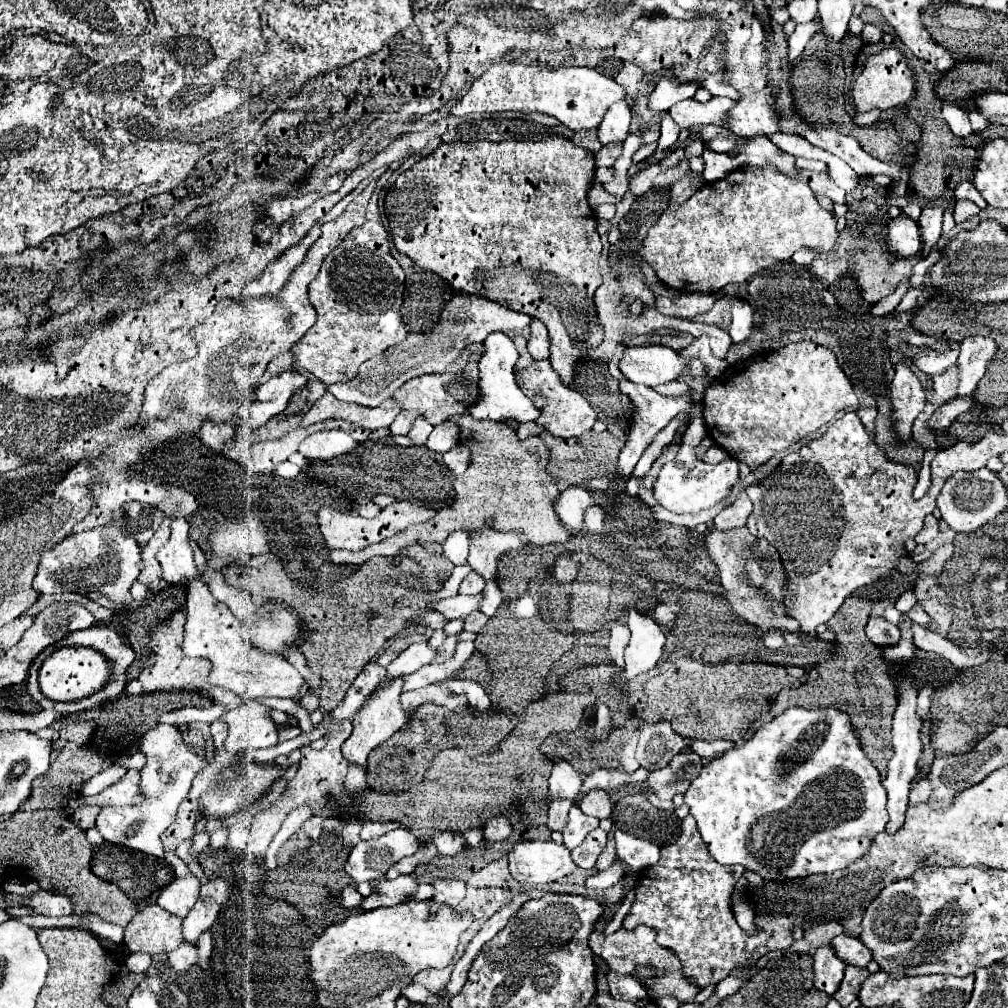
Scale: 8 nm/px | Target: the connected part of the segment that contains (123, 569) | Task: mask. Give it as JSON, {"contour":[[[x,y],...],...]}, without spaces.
{"contour":[[[123,510],[119,518],[105,526],[83,530],[79,534],[69,534],[67,538],[63,538],[63,542],[41,554],[41,562],[33,578],[33,588],[39,594],[63,594],[73,592],[73,586],[82,586],[80,594],[99,591],[109,600],[119,602],[119,610],[115,610],[117,614],[129,610],[129,604],[133,602],[129,588],[139,576],[141,546],[131,534],[125,532],[125,522],[127,512]]]}

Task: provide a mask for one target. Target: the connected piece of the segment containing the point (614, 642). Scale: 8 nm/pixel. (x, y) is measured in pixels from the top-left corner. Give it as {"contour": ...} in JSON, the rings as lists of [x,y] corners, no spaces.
{"contour":[[[617,626],[611,630],[611,636],[609,636],[609,656],[613,660],[613,664],[621,670],[623,668],[623,650],[629,642],[629,628],[627,626]]]}

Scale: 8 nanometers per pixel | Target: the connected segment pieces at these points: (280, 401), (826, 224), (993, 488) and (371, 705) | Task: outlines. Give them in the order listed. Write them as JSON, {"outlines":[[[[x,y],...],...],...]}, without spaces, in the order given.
{"outlines":[[[[285,370],[281,376],[275,376],[269,382],[261,384],[255,392],[255,402],[251,404],[251,414],[249,414],[253,416],[251,428],[257,430],[269,418],[281,414],[287,408],[287,400],[291,398],[291,394],[305,384],[307,384],[307,378],[291,370]]],[[[741,166],[725,178],[701,186],[681,206],[669,206],[649,228],[633,256],[637,256],[639,262],[651,266],[665,286],[679,292],[705,294],[717,292],[727,284],[747,282],[761,270],[791,260],[791,256],[801,248],[815,250],[817,256],[829,258],[839,246],[839,236],[841,232],[837,230],[835,216],[817,204],[807,182],[785,176],[775,166]]],[[[987,468],[975,472],[957,472],[943,484],[937,496],[937,508],[941,510],[941,516],[951,530],[971,532],[987,524],[991,518],[995,518],[999,512],[1007,508],[1007,488],[997,478],[997,474],[993,474]]],[[[395,678],[389,682],[391,686],[385,688],[385,690],[377,690],[375,694],[371,694],[365,704],[361,706],[361,710],[355,714],[353,718],[353,732],[351,736],[343,742],[341,746],[341,752],[345,758],[349,758],[353,764],[357,766],[367,766],[367,756],[369,752],[379,746],[381,742],[385,742],[391,734],[395,734],[407,720],[409,720],[409,714],[401,708],[401,702],[399,702],[399,694],[401,694],[401,684],[403,680],[401,678]]]]}

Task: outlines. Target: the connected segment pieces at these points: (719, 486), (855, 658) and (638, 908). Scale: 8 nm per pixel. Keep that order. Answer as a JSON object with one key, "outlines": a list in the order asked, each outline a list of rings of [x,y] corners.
{"outlines":[[[[693,416],[687,432],[683,436],[683,446],[681,446],[679,454],[675,456],[675,460],[667,462],[661,468],[661,474],[659,474],[657,482],[653,484],[655,498],[659,500],[661,506],[665,506],[671,512],[687,514],[687,512],[707,510],[707,508],[719,504],[721,500],[725,500],[731,494],[731,488],[739,482],[739,464],[733,458],[727,458],[721,464],[705,464],[697,458],[695,446],[701,442],[705,432],[707,430],[705,430],[703,416]]],[[[851,594],[843,604],[841,610],[827,622],[827,628],[835,632],[834,642],[839,649],[835,657],[825,660],[817,666],[819,680],[809,680],[801,684],[797,690],[785,688],[777,696],[773,704],[773,716],[781,714],[787,708],[801,706],[801,708],[819,708],[819,706],[833,706],[849,714],[853,728],[861,738],[861,746],[873,766],[879,770],[881,778],[887,774],[887,762],[893,756],[891,746],[891,722],[893,712],[897,706],[897,684],[895,678],[889,674],[889,664],[883,660],[881,650],[865,636],[867,614],[871,614],[871,598],[865,594]]],[[[687,816],[681,822],[681,838],[671,844],[661,848],[661,858],[657,864],[645,868],[643,872],[637,872],[637,882],[635,882],[635,900],[623,920],[625,930],[635,930],[639,924],[645,924],[657,932],[657,942],[663,948],[669,948],[677,954],[677,958],[683,964],[685,976],[695,982],[699,990],[721,982],[727,978],[735,968],[749,968],[755,966],[755,962],[773,952],[774,950],[785,950],[793,943],[792,932],[795,924],[789,920],[789,916],[775,916],[773,914],[756,914],[754,923],[757,932],[753,936],[745,934],[739,924],[733,918],[731,912],[731,892],[733,884],[743,876],[741,866],[723,866],[717,864],[711,854],[705,850],[705,844],[701,842],[701,834],[697,834],[697,824],[691,816]]]]}

